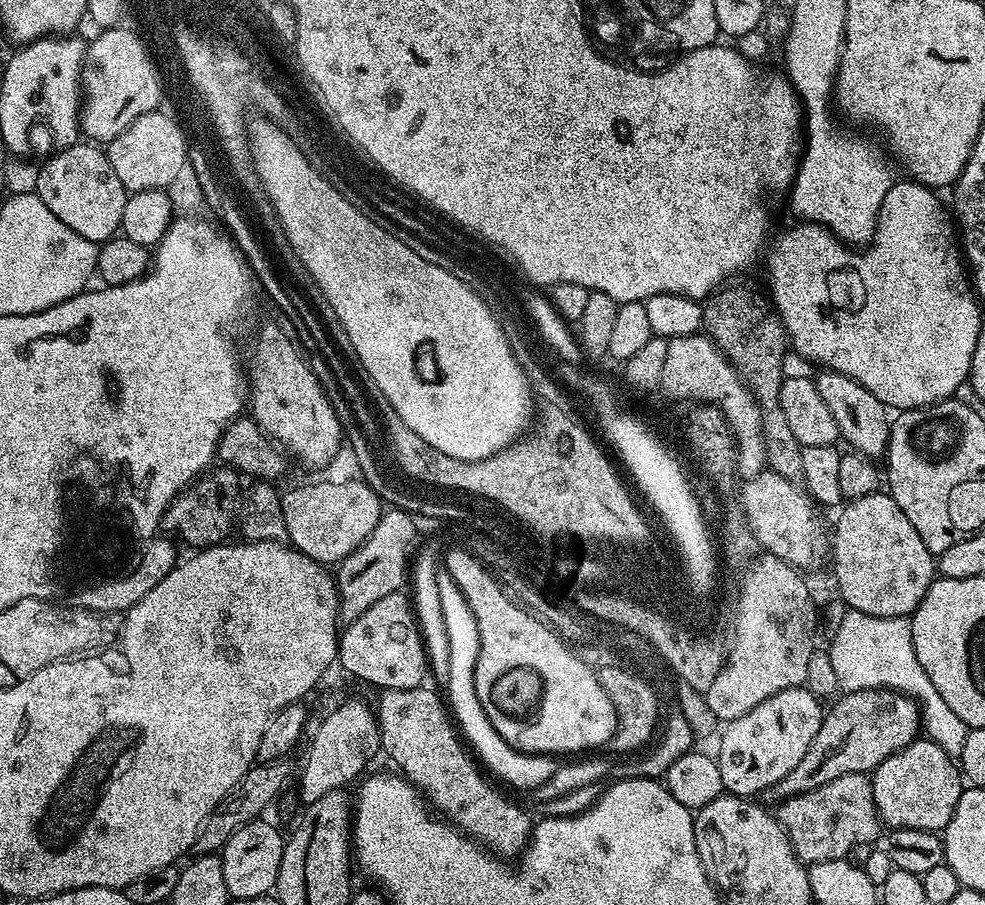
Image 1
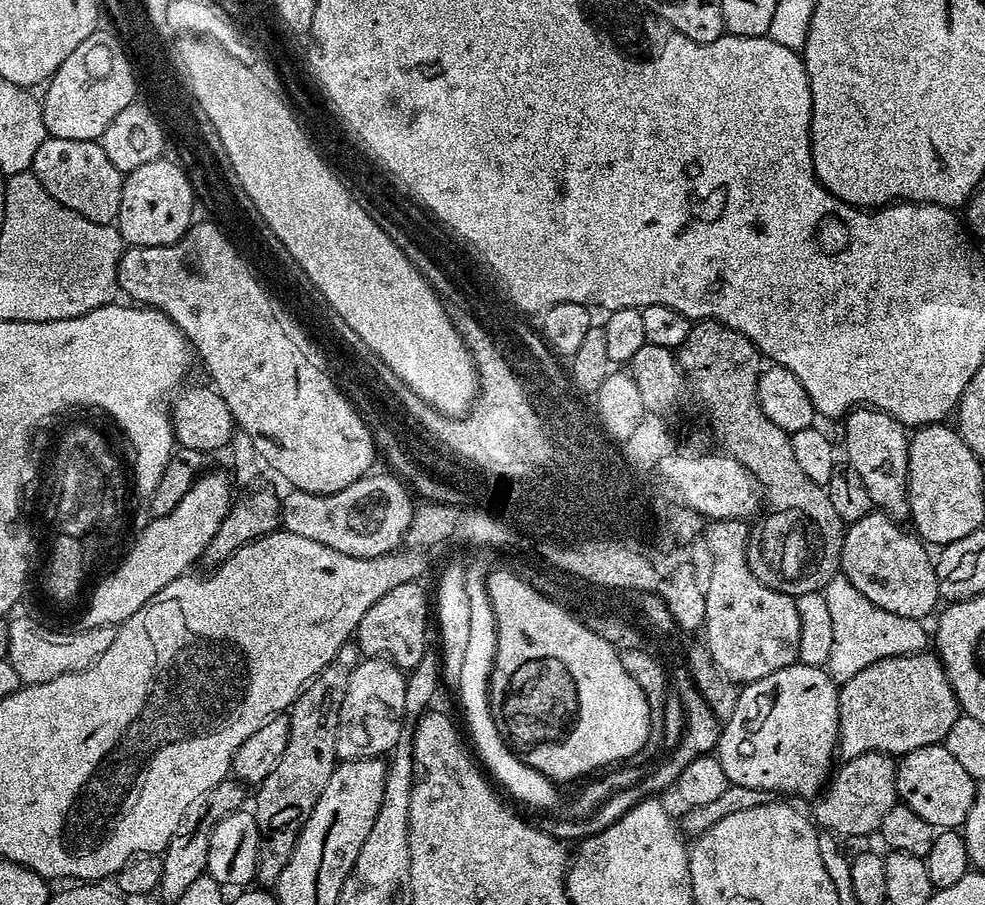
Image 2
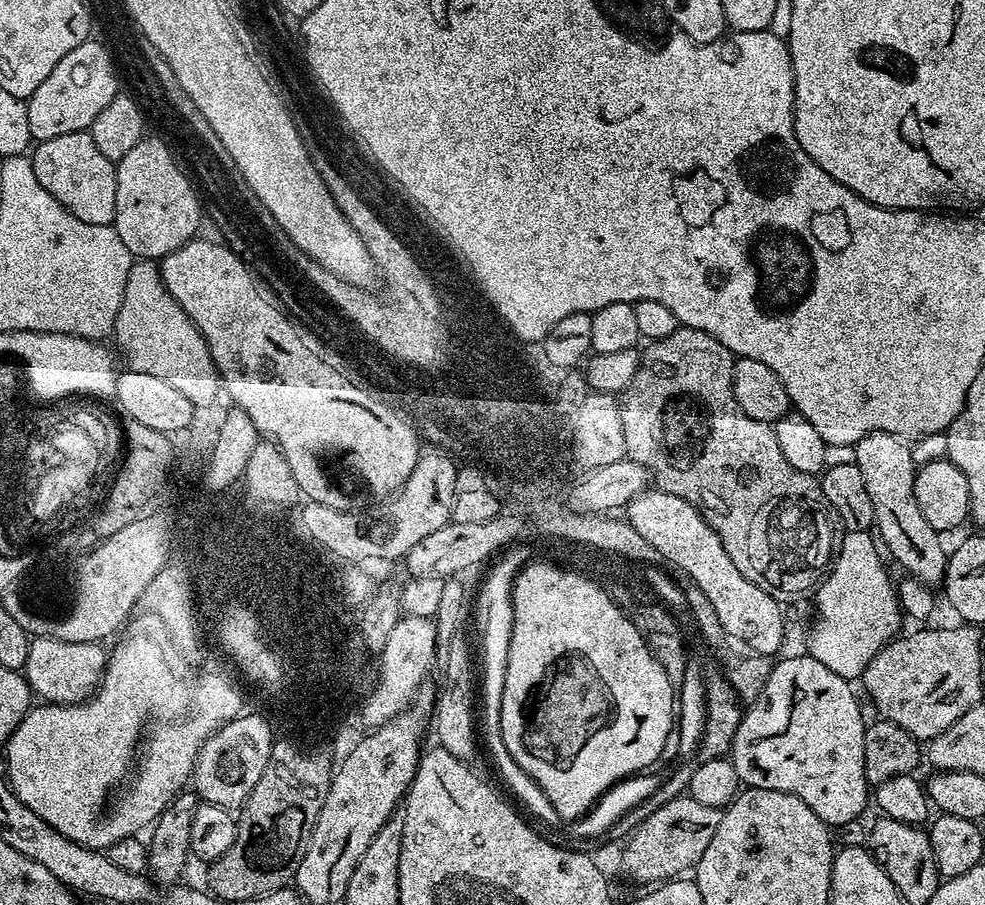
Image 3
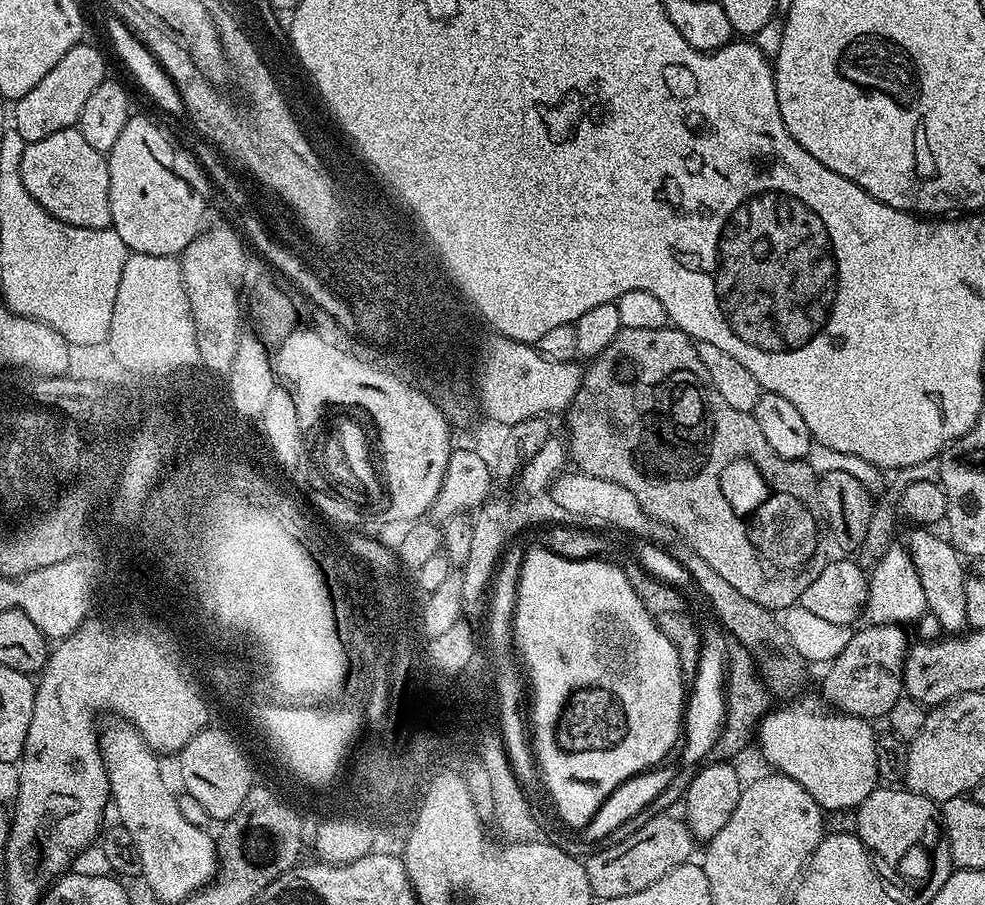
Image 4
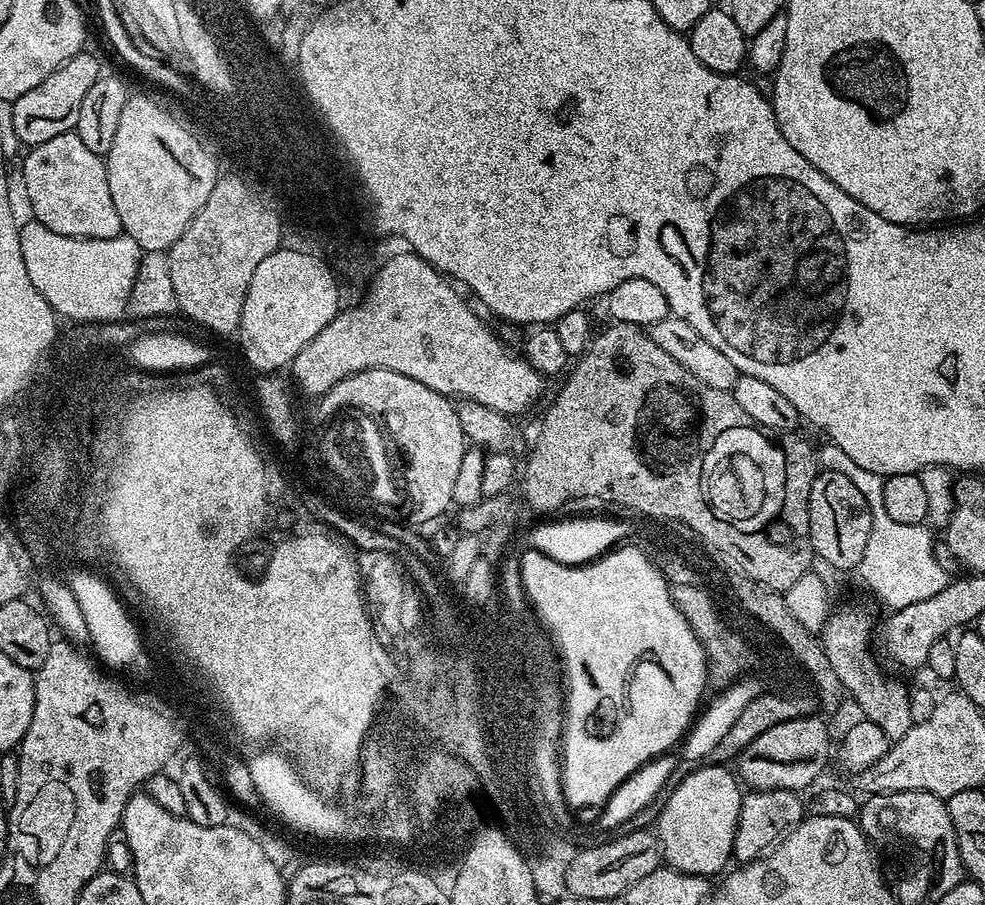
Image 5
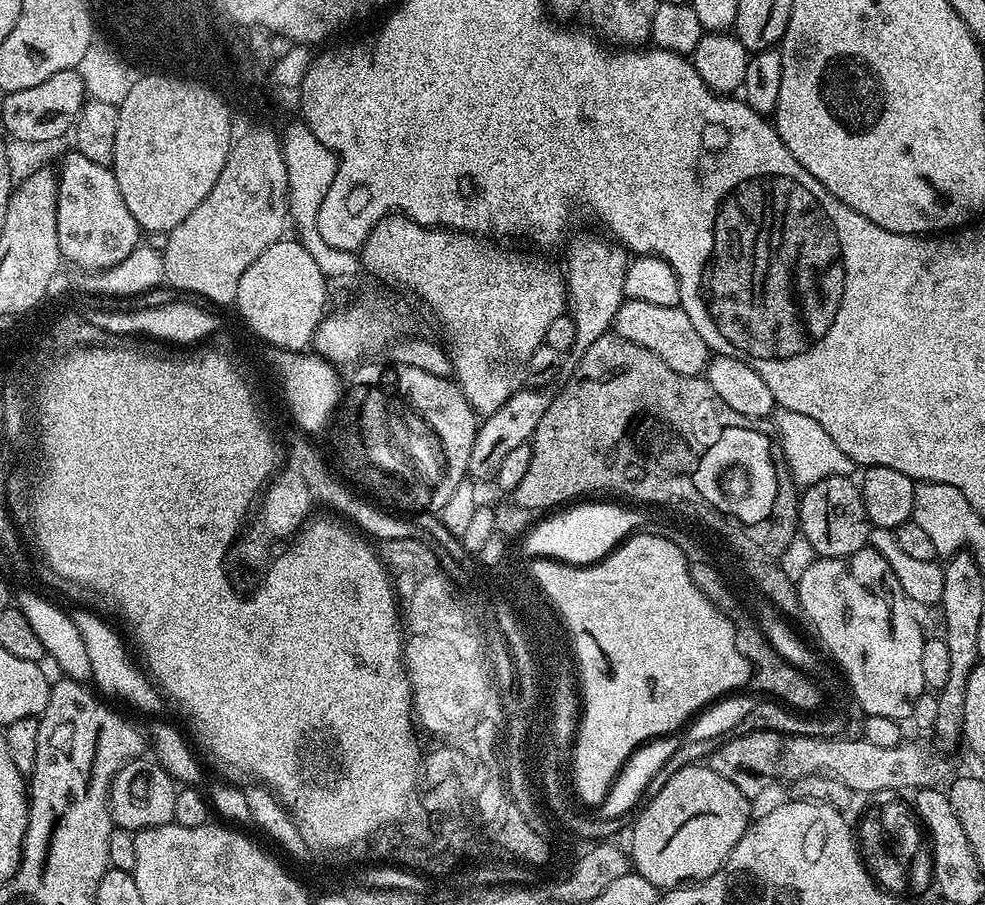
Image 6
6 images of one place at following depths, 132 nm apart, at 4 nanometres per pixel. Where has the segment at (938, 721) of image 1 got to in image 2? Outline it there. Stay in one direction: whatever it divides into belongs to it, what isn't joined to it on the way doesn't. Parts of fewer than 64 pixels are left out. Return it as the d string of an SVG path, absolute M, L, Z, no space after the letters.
M842 574L832 577L828 587L824 589L823 595L828 600L830 617L833 622L833 642L830 645L826 671L837 685L844 684L850 678L854 678L854 674L858 674L858 670L866 670L866 666L870 666L882 658L909 656L915 652L925 651L929 647L930 632L929 629L928 632L924 629L925 625L921 621L914 618L898 618L898 614L890 614L886 610L874 606L874 602L870 602L870 598L858 594L858 590L854 586L850 586L850 582Z

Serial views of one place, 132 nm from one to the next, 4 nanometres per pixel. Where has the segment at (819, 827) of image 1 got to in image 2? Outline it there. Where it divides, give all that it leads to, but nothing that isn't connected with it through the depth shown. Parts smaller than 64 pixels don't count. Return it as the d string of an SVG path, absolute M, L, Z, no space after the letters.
M867 752L858 754L858 758L844 760L841 765L841 768L839 765L835 769L822 795L815 801L817 802L815 823L825 833L837 838L871 837L879 833L882 818L886 818L888 811L898 802L896 795L897 761L886 752Z

